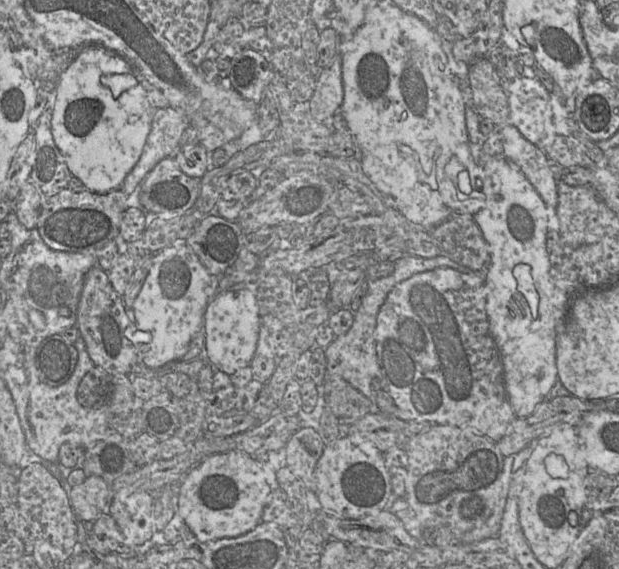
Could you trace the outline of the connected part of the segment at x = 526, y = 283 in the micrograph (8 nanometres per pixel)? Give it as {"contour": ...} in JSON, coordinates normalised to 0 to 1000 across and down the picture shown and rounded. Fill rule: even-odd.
{"contour":[[[782,269],[774,292],[780,297],[785,360],[764,383],[790,439],[785,550],[809,627],[821,703],[834,733],[848,735],[882,703],[901,666],[898,598],[910,583],[913,543],[900,543],[890,533],[895,497],[882,438],[885,369],[859,322],[819,278],[798,278]]]}

